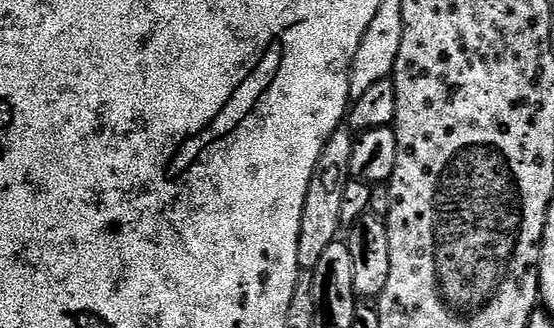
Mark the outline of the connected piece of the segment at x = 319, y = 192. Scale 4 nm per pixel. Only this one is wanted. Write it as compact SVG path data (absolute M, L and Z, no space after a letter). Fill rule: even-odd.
M340 128L324 144L324 152L320 152L320 160L316 160L316 168L312 172L312 180L308 184L308 196L304 196L304 212L300 220L300 240L298 241L298 269L312 272L320 261L320 255L328 248L328 244L339 241L338 230L343 229L340 220L340 208L344 204L344 188L352 181L352 148L355 135L349 129Z

